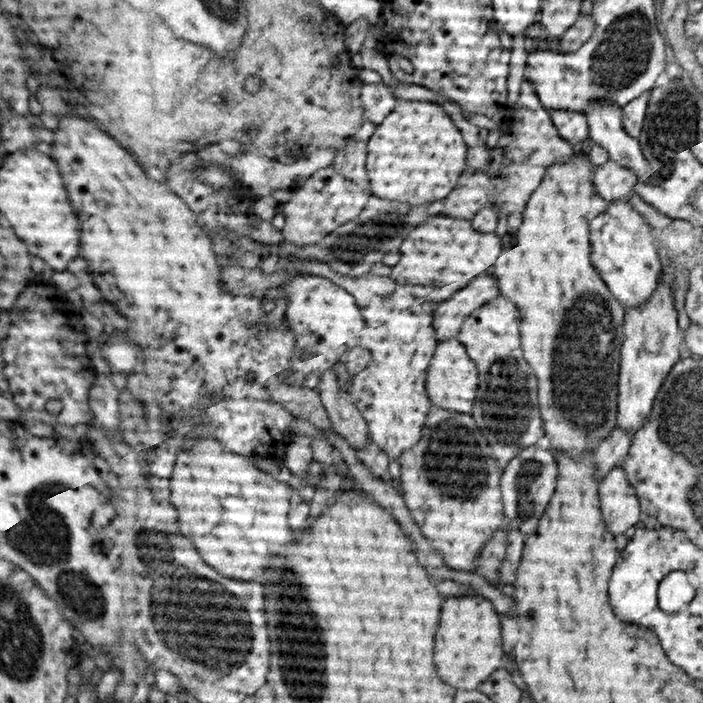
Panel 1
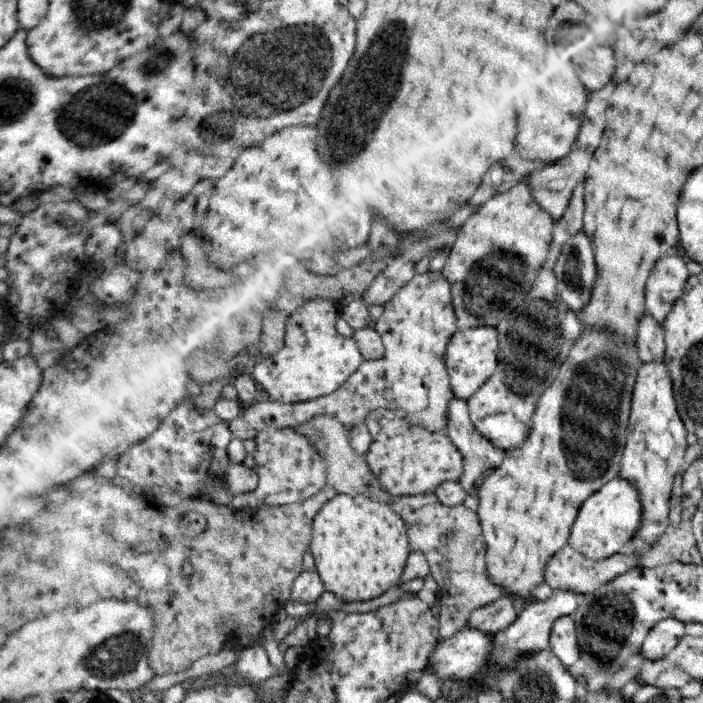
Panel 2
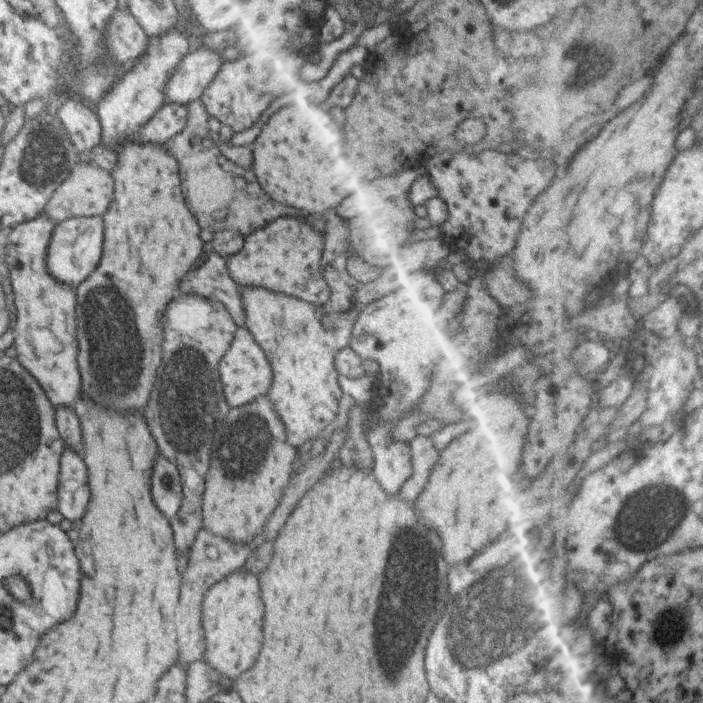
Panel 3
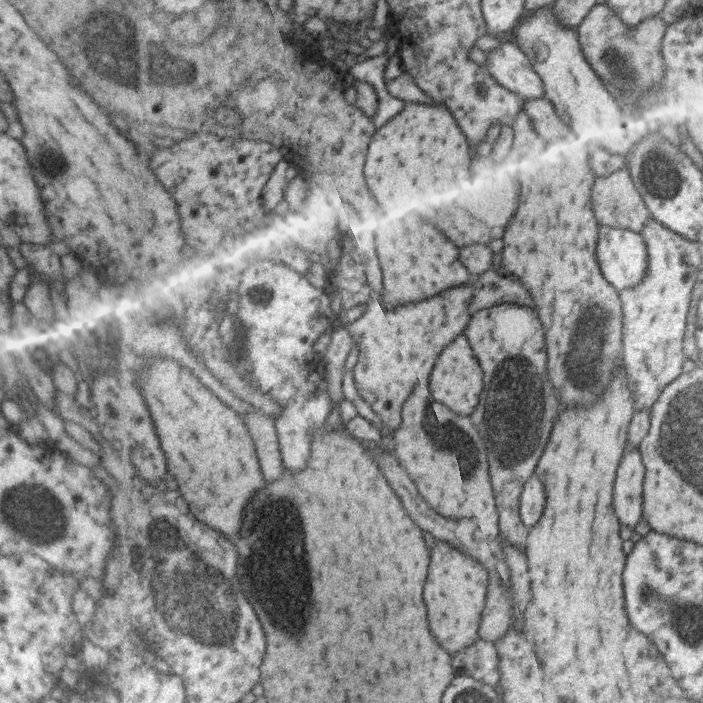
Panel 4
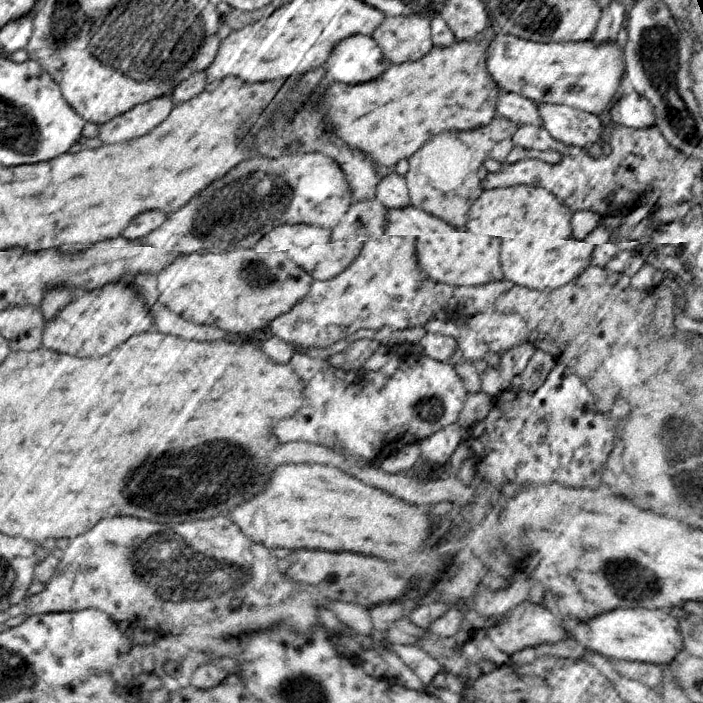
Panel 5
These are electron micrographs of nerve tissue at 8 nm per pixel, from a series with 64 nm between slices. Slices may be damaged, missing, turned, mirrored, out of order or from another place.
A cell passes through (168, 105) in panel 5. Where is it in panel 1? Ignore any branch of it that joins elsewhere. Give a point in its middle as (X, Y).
(618, 504)

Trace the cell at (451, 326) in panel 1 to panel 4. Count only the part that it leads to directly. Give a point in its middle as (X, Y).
(490, 288)

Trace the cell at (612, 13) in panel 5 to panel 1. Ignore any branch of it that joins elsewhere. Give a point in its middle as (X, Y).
(559, 8)

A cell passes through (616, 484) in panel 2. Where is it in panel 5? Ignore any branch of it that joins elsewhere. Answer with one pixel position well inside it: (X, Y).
(355, 60)

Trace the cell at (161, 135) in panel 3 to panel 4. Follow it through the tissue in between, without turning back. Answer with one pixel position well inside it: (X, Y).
(542, 115)

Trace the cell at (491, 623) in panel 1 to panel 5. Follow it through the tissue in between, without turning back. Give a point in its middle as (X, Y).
(94, 323)

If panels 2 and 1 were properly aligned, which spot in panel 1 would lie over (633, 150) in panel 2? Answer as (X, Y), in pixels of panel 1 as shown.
(554, 618)

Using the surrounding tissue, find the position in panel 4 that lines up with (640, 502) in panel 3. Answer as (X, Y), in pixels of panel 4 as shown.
(44, 498)

